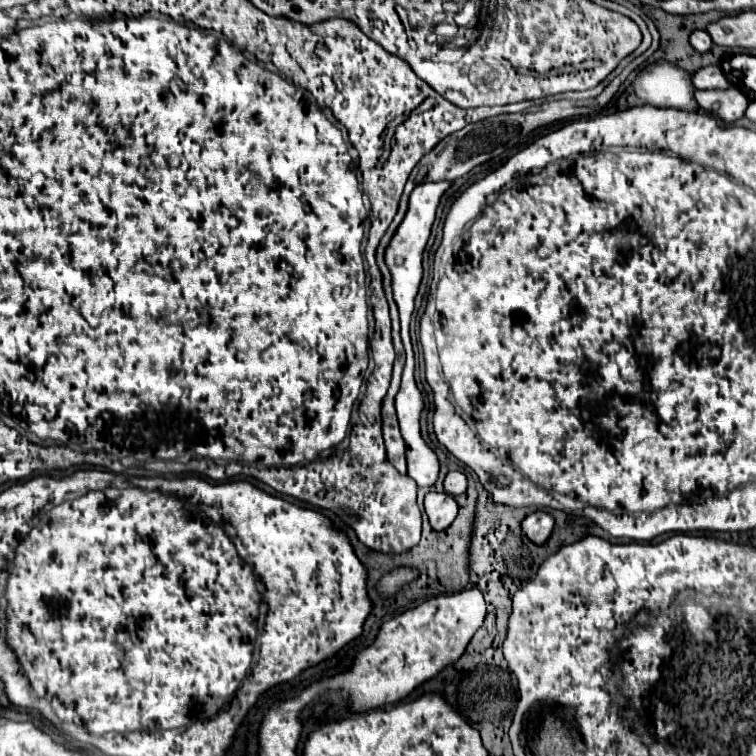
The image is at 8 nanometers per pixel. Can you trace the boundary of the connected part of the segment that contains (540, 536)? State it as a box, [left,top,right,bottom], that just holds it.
[522,510,554,544]

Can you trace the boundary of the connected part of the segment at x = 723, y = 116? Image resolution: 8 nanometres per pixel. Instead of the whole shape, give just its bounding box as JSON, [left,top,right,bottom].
[696,88,750,124]

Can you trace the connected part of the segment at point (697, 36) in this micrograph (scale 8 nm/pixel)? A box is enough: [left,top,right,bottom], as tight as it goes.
[690,30,714,54]

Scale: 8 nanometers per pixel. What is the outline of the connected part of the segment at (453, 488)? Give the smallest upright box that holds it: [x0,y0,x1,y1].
[444,472,468,496]

